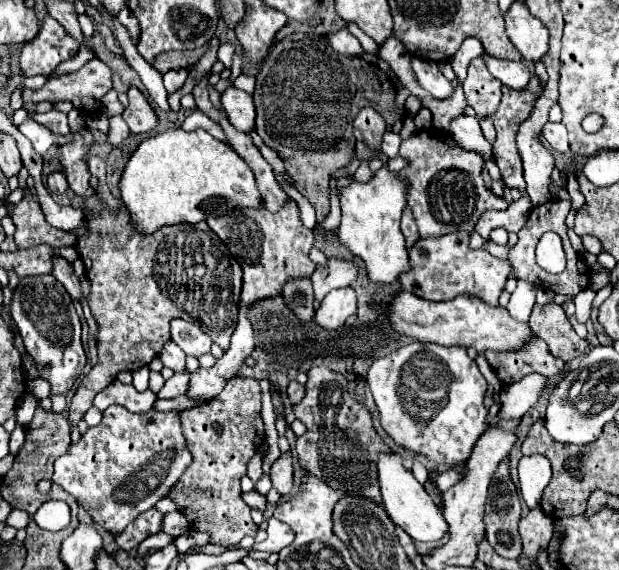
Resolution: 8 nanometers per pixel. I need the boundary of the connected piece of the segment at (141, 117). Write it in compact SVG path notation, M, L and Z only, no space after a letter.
M130 87L130 89L128 89L128 99L130 99L130 105L124 109L122 117L124 117L124 121L128 123L130 131L136 133L136 135L138 135L138 133L148 133L148 131L152 131L152 129L156 127L158 119L156 119L156 115L154 115L152 107L148 105L146 97L144 97L136 87Z

